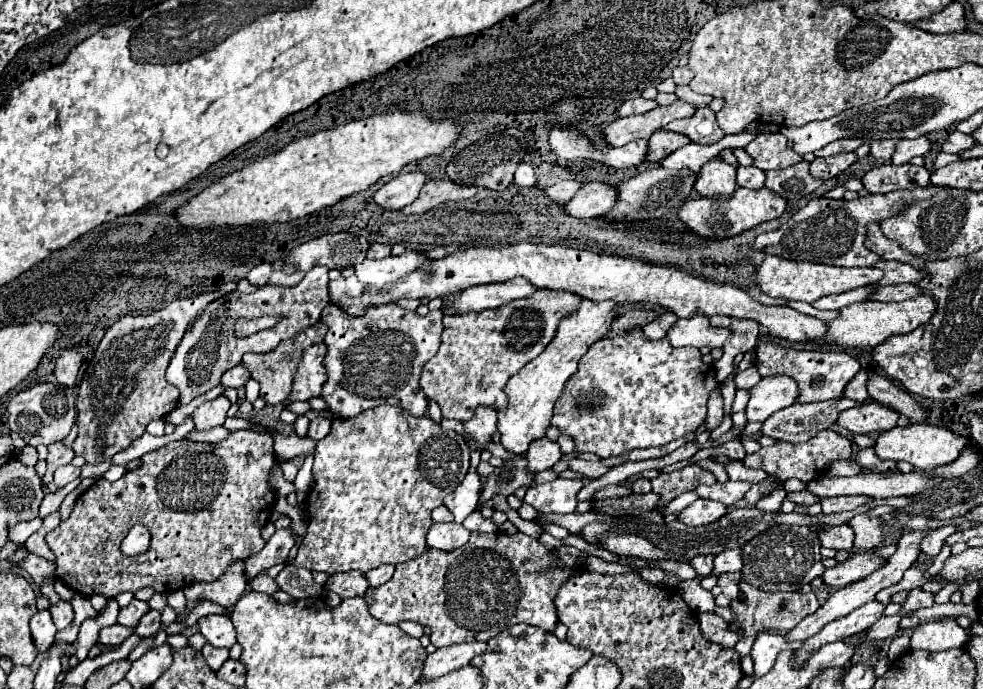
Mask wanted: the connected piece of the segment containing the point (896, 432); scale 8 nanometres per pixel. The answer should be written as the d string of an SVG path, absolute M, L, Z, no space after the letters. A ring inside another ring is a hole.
M908 424L908 426L898 426L888 432L882 432L876 440L874 450L882 460L894 460L894 462L904 460L918 470L932 470L936 466L954 462L964 450L964 446L966 446L966 438L954 434L948 428L932 426L932 424Z

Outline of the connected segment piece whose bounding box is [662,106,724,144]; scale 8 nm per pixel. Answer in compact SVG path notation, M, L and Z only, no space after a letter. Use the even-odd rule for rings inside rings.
M708 106L698 108L696 114L690 118L666 124L662 130L684 134L696 144L714 144L720 138L724 138L722 128L716 124L716 114L712 110L708 110Z

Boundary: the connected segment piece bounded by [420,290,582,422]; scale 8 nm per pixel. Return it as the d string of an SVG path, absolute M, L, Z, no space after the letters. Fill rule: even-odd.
M536 290L532 296L514 300L496 310L468 312L464 316L444 314L440 350L424 364L420 378L424 394L438 402L442 418L460 422L470 420L480 404L504 410L504 384L508 378L550 344L560 320L576 312L580 302L580 296L568 292Z

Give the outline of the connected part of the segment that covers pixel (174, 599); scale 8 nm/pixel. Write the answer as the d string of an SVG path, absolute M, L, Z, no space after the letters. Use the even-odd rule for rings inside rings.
M182 590L170 592L168 594L168 604L178 612L178 616L184 616L186 614L186 598L184 598L184 592Z

